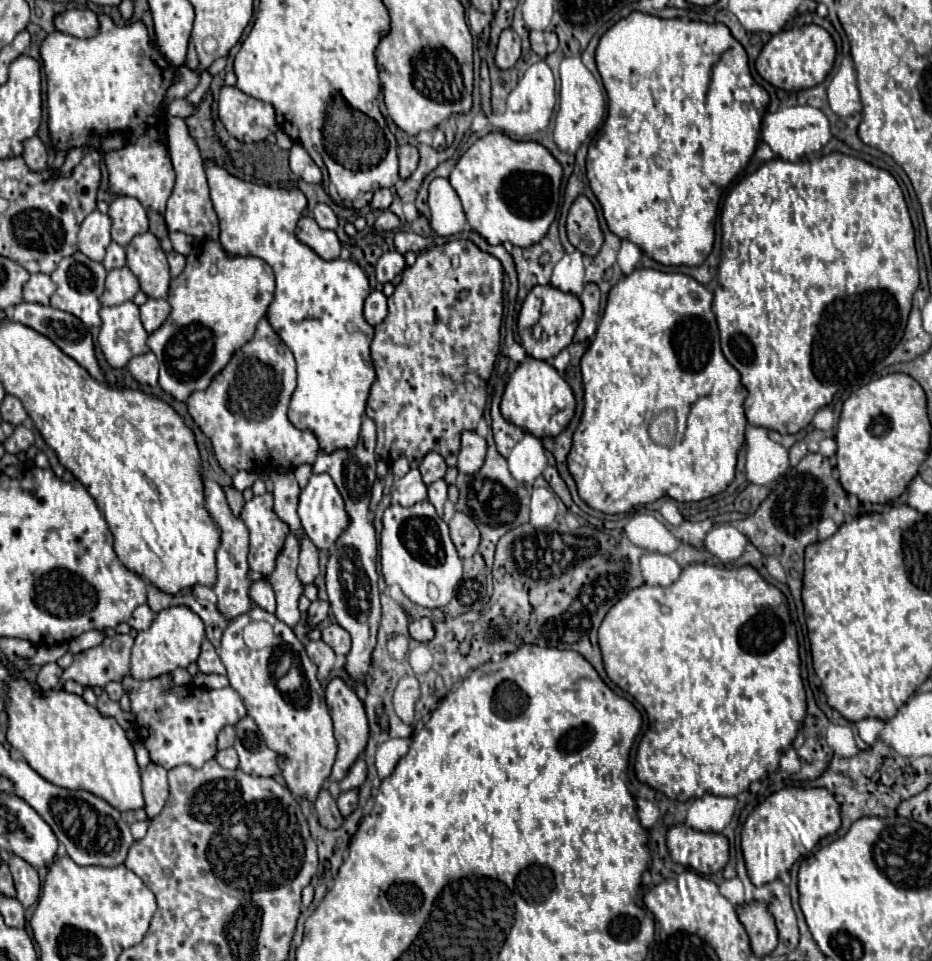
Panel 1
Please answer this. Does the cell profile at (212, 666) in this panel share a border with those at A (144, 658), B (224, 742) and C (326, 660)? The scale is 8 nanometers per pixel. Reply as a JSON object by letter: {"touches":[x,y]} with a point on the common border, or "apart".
{"A":{"touches":[199,649]},"B":"apart","C":"apart"}

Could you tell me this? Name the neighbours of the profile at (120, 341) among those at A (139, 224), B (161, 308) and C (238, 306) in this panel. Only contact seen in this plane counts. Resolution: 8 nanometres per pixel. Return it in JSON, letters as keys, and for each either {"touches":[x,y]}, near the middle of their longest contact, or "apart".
{"A":"apart","B":{"touches":[141,321]},"C":{"touches":[147,343]}}

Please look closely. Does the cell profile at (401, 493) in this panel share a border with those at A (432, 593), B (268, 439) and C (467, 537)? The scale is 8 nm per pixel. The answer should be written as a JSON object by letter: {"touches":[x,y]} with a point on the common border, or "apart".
{"A":{"touches":[409,505]},"B":"apart","C":"apart"}

